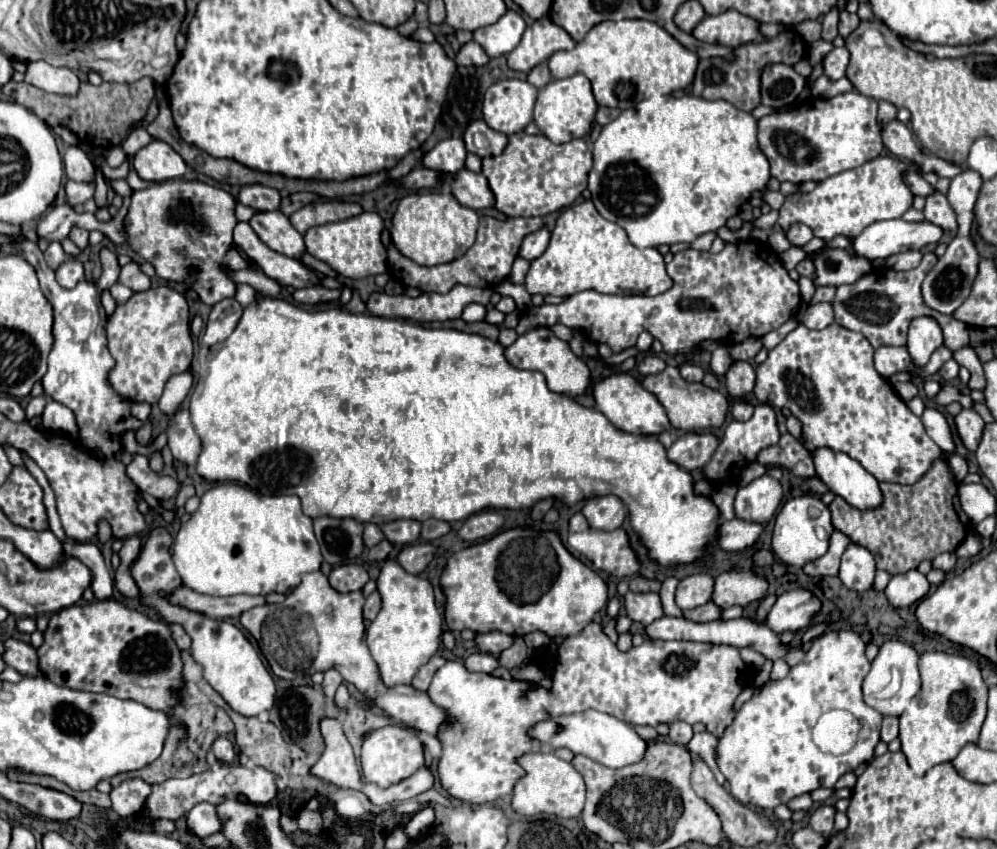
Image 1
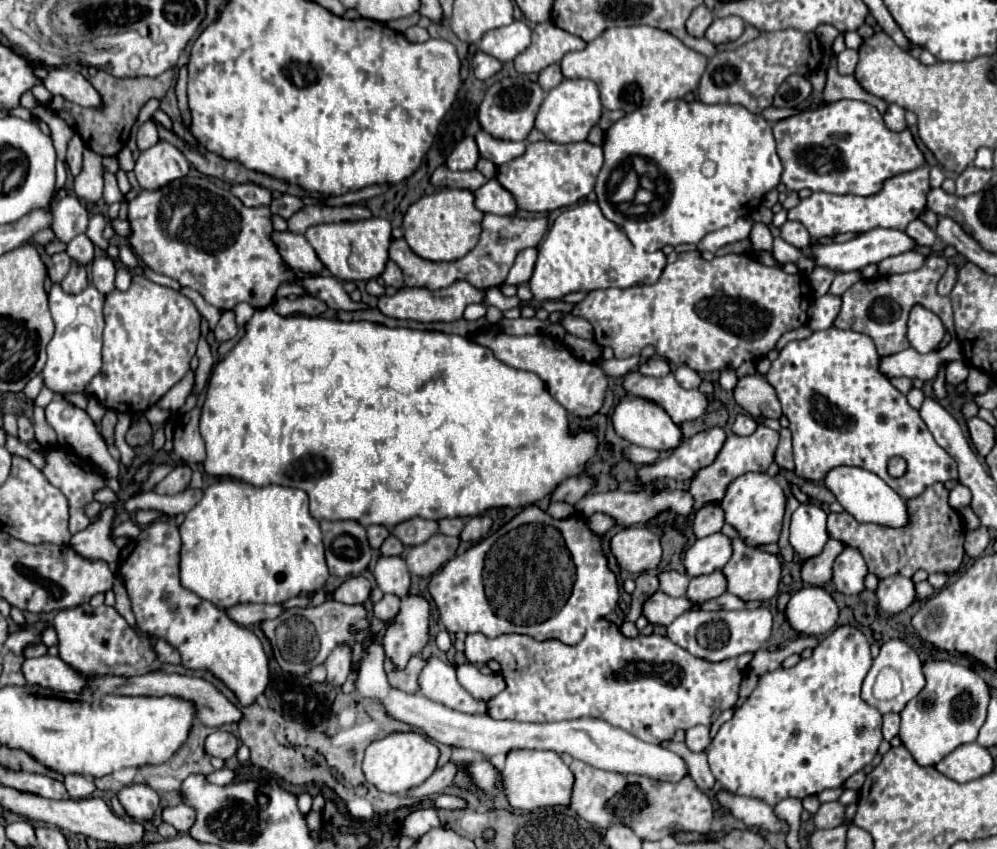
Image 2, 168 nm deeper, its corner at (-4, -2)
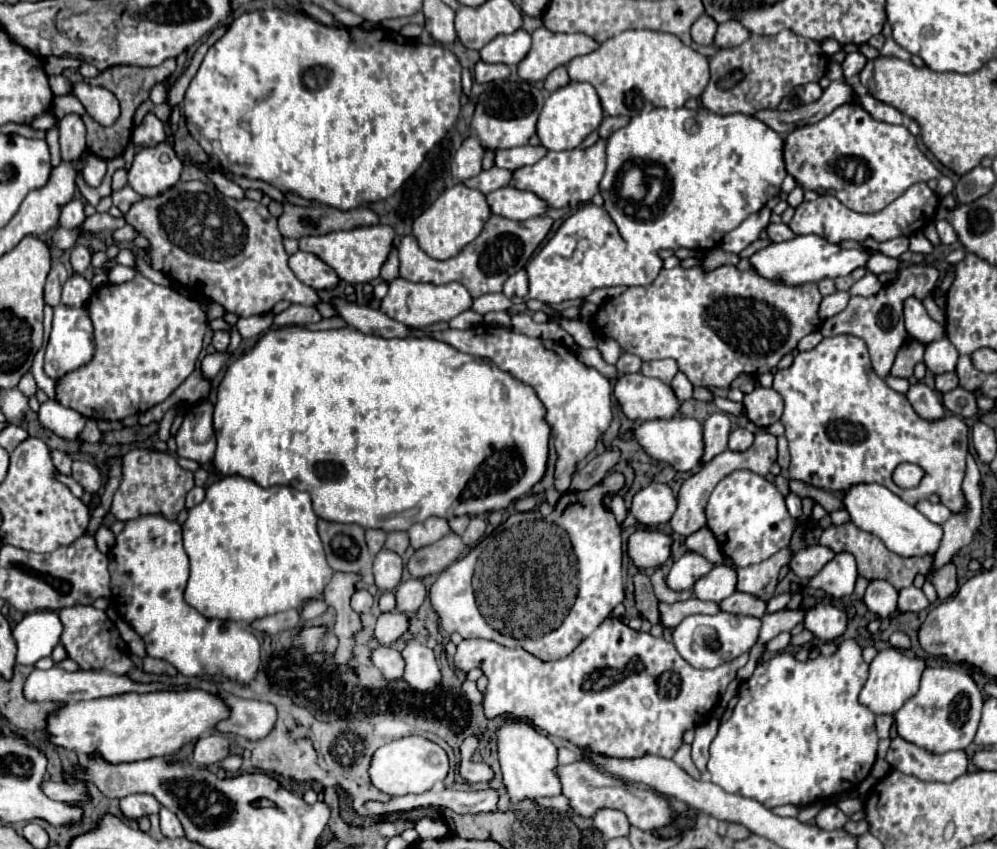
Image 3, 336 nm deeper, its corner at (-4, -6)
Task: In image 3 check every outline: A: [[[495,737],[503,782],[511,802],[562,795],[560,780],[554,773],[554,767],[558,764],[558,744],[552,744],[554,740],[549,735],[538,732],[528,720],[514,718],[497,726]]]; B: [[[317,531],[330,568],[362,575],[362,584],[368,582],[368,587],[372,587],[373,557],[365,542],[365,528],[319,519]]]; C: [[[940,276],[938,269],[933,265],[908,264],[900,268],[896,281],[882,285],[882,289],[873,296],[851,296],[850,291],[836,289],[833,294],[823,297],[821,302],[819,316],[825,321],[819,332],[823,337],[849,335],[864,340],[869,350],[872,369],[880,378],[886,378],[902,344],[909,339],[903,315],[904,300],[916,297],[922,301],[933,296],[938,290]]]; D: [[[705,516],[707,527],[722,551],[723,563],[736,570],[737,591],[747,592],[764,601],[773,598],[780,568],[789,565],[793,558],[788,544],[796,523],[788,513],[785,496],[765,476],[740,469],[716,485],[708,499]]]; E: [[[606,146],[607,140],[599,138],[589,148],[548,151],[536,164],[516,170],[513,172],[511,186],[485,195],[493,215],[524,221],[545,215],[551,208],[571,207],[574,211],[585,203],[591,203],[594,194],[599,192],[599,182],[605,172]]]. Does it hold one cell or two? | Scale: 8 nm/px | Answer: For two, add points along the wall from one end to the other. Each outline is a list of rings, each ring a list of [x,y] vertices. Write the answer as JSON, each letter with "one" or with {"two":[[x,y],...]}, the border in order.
{"A":"one","B":"one","C":{"two":[[851,296],[840,311],[825,319]]},"D":{"two":[[787,546],[757,563],[744,567],[735,565],[727,557],[723,557]]},"E":{"two":[[511,186],[533,191],[550,208]]}}

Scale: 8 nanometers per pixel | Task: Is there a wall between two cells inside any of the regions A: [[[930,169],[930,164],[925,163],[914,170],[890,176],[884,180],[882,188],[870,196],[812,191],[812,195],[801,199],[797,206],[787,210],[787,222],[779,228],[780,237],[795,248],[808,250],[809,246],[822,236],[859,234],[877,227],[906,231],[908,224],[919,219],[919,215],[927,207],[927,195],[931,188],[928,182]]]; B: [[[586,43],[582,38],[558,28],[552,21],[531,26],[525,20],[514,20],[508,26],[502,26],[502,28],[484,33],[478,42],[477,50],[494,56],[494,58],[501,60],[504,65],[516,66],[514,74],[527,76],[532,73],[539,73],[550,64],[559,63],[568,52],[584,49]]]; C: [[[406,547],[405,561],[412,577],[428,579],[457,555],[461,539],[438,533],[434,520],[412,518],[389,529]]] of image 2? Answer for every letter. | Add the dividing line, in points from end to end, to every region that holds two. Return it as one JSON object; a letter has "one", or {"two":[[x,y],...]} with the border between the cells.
{"A":{"two":[[787,220],[799,221],[814,240]]},"B":{"two":[[532,26],[529,44],[511,64]]},"C":{"two":[[437,533],[434,533],[422,543],[410,546],[407,549]]}}

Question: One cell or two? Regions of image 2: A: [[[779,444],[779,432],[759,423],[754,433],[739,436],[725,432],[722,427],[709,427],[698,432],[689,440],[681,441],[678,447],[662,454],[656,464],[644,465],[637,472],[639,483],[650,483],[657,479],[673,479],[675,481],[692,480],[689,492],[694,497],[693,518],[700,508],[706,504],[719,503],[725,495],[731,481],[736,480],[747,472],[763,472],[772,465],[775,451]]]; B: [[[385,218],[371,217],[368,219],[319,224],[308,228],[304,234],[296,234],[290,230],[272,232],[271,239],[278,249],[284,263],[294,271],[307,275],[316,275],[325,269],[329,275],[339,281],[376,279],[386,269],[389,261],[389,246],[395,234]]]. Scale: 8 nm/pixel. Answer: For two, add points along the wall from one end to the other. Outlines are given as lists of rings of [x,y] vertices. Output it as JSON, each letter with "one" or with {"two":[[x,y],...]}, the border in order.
{"A":{"two":[[727,434],[724,443],[713,460],[690,478]]},"B":{"two":[[304,234],[303,236],[315,251],[324,268]]}}

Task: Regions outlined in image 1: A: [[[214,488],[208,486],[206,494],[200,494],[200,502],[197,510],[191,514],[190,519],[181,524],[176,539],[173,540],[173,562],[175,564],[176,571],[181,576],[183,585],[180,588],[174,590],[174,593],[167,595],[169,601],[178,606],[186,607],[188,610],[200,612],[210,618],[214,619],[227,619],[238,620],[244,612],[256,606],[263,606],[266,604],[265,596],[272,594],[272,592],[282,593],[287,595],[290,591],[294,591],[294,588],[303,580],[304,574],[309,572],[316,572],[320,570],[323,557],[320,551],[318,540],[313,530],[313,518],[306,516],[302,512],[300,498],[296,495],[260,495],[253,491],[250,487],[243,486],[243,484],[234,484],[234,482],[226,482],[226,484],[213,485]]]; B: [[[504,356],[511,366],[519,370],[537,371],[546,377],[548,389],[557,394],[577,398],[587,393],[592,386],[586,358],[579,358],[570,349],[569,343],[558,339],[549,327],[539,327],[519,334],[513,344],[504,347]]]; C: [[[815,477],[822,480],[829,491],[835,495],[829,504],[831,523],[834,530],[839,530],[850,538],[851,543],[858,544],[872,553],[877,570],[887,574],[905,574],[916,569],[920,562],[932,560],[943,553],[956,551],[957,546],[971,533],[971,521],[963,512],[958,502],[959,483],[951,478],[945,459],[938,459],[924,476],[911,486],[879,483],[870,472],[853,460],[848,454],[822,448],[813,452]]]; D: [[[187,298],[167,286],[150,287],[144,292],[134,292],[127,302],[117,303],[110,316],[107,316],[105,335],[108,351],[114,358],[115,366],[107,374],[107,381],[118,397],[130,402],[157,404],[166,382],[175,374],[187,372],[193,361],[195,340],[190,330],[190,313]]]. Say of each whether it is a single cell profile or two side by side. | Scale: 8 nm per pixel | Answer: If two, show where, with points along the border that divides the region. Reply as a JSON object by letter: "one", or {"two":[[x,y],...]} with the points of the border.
{"A":{"two":[[183,585],[199,593],[210,595],[227,596],[247,593],[264,597]]},"B":"one","C":{"two":[[880,483],[879,487],[883,500],[876,508],[858,509],[842,497],[835,496]]},"D":"one"}

